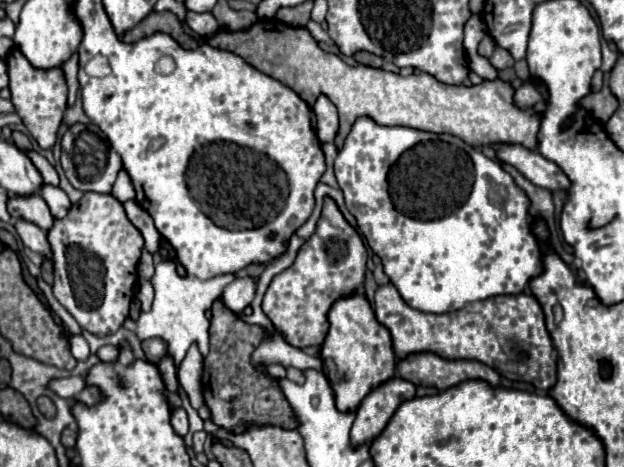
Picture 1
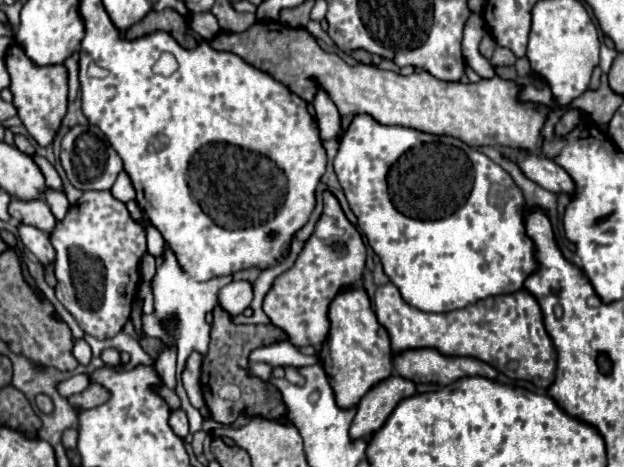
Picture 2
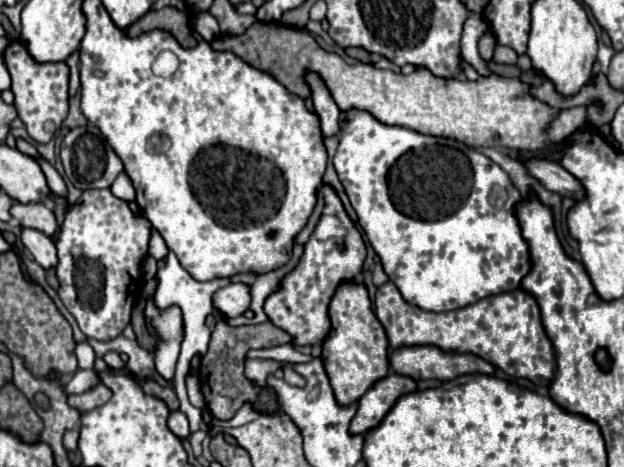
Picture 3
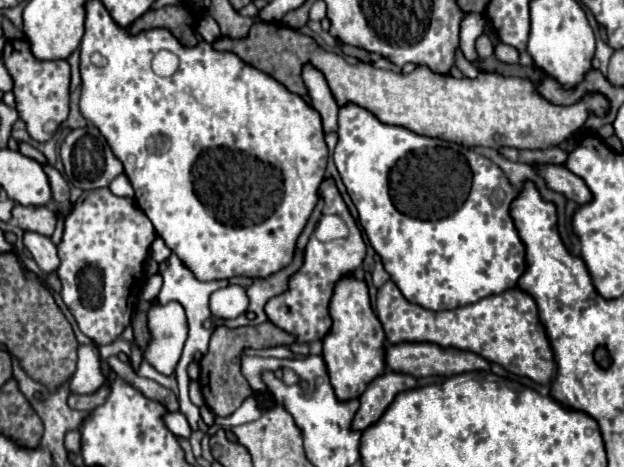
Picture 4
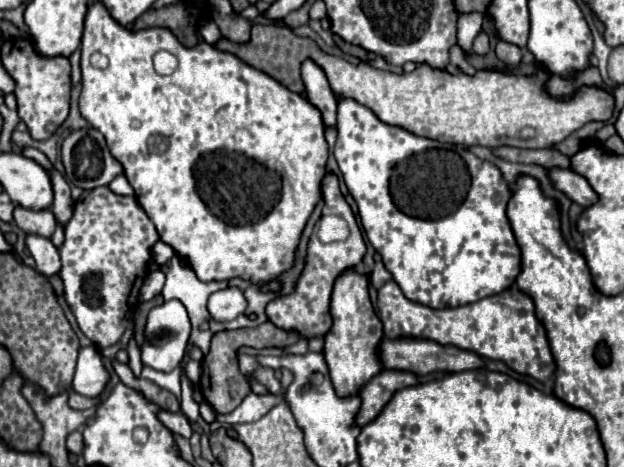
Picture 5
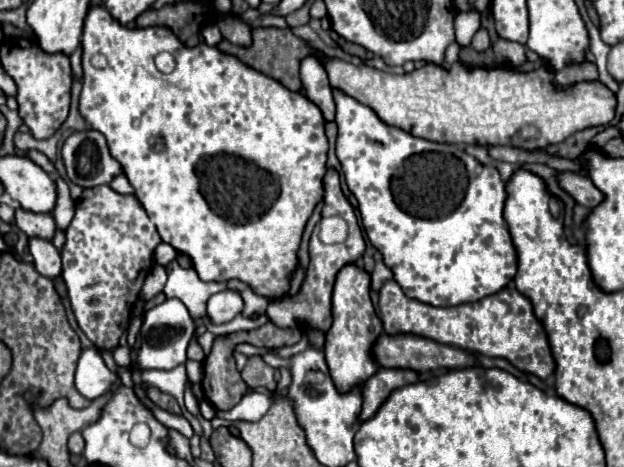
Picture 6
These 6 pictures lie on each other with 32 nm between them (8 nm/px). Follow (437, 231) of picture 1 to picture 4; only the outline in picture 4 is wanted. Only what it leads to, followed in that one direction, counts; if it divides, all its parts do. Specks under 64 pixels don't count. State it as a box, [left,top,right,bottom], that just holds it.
[334,104,526,310]

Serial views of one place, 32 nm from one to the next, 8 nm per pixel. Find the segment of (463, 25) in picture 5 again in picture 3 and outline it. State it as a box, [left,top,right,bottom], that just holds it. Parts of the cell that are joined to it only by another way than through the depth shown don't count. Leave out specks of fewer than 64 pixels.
[462,13,492,76]

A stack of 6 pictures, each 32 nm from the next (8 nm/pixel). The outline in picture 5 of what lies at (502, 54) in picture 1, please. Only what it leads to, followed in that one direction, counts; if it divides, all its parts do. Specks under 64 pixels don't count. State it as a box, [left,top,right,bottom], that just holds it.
[494,40,522,66]

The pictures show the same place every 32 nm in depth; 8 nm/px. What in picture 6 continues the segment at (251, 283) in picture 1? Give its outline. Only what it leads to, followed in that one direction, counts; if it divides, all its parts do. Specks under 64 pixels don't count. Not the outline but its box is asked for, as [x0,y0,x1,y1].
[208,290,244,324]

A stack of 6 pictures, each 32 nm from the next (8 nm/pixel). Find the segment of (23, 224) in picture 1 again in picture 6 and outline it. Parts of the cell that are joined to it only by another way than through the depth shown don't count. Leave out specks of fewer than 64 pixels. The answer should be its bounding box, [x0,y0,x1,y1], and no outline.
[28,238,62,278]

